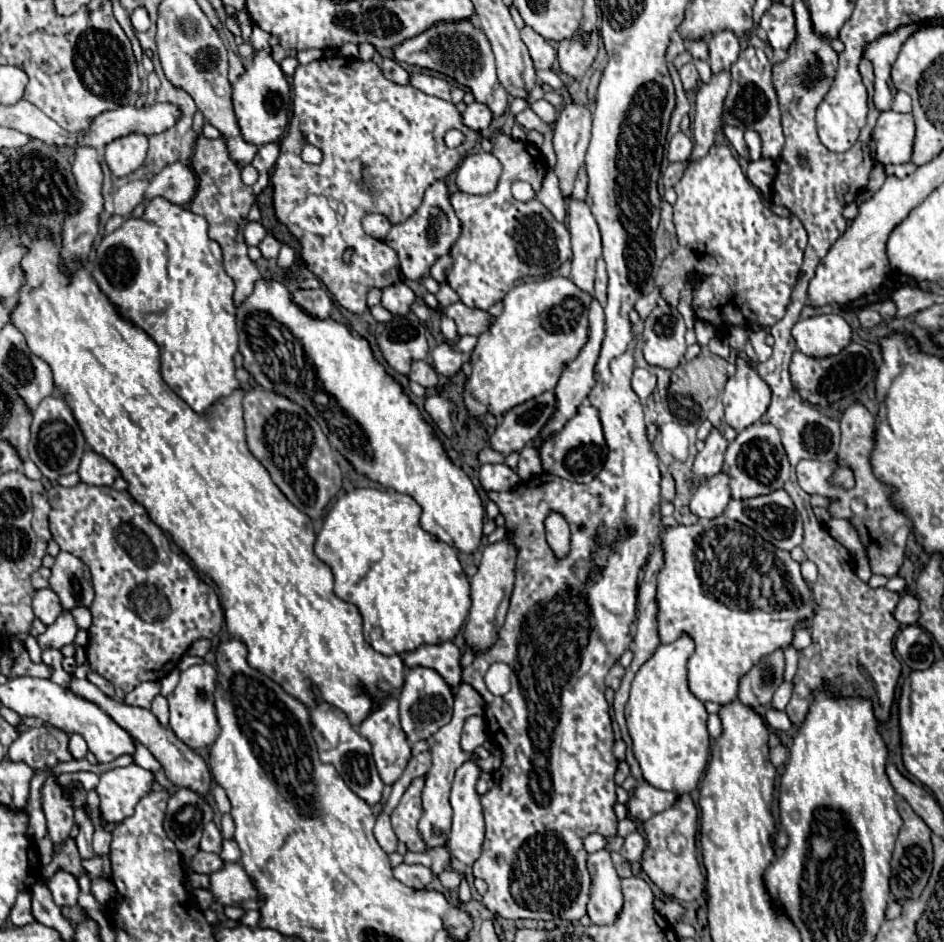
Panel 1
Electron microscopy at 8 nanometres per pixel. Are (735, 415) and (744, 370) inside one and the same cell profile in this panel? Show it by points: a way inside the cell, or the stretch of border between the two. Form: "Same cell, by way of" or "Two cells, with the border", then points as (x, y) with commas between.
Same cell, by way of (742, 393)

